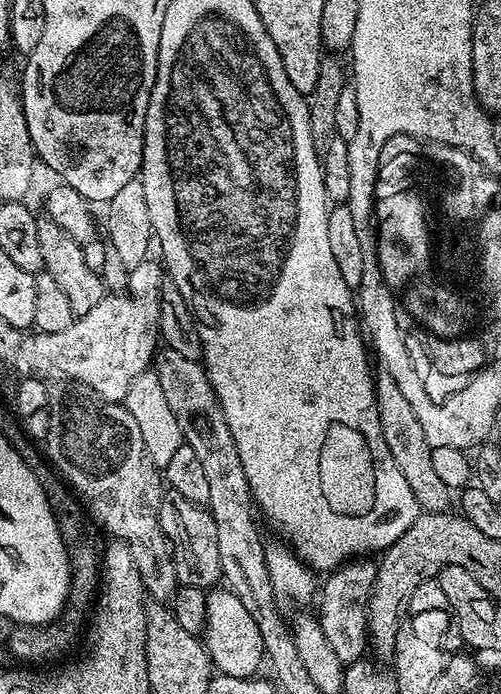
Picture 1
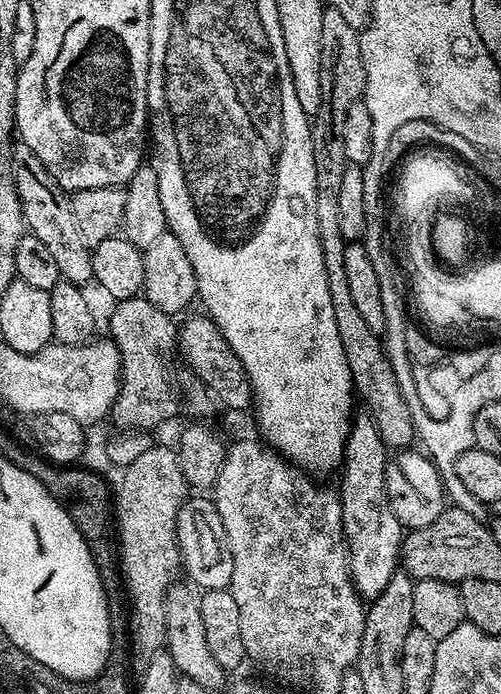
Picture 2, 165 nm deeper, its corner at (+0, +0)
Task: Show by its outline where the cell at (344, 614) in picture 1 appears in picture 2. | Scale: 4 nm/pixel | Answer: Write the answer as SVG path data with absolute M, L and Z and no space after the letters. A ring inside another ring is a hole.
M357 415L352 421L352 429L348 435L348 444L344 448L342 461L342 473L338 495L340 509L342 510L342 530L344 531L344 546L348 550L348 573L352 584L356 588L356 595L365 601L371 602L386 590L390 578L397 575L400 564L400 548L404 544L406 529L400 523L400 519L394 514L392 505L388 499L388 476L390 463L389 453L384 447L382 438L378 434L378 426L372 420L371 415Z

